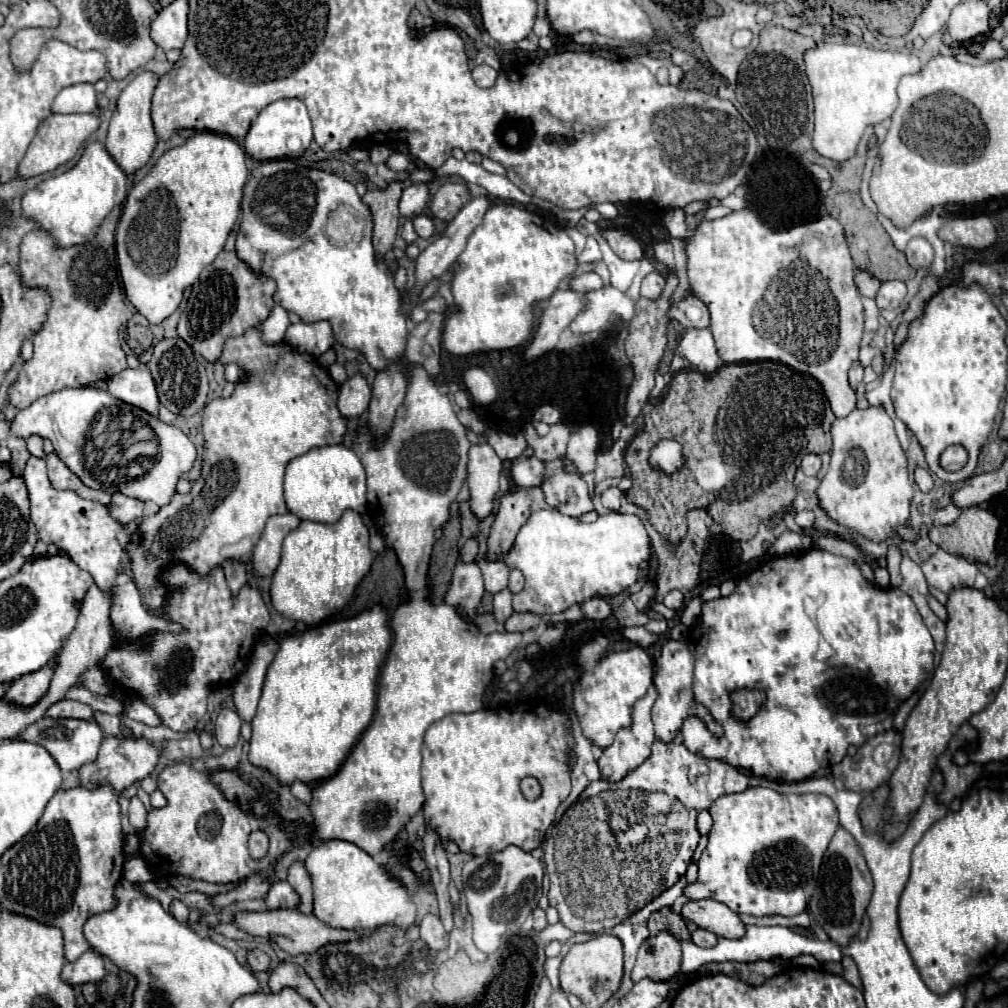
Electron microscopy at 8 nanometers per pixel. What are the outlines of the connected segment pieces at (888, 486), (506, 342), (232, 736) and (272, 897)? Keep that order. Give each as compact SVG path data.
M875 406L867 410L855 408L849 416L833 422L831 436L831 464L817 488L819 502L827 514L835 522L871 540L883 540L893 532L899 532L907 540L915 540L915 534L907 528L909 504L913 498L907 456L897 440L889 414Z
M495 204L483 218L483 222L473 230L467 240L465 250L459 254L453 266L451 292L459 314L451 314L443 328L443 348L455 356L467 356L475 352L489 350L511 350L523 346L535 328L533 306L537 302L549 300L559 284L571 278L577 270L575 244L557 228L553 222L545 222L539 214L529 212L513 204Z
M223 708L217 716L215 722L215 738L223 748L233 748L239 740L239 728L241 728L241 718L235 710Z
M275 882L269 888L265 902L267 902L269 910L277 910L277 908L291 908L293 910L299 904L299 898L287 882Z

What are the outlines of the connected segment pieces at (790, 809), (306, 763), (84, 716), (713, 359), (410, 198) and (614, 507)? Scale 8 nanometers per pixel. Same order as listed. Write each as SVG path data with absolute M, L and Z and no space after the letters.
M749 786L745 792L719 796L711 804L709 814L713 818L713 828L709 832L709 844L697 862L699 878L685 888L691 900L713 898L737 914L753 916L795 916L807 910L823 854L839 828L837 806L831 798L823 794L781 794L771 788Z
M375 606L357 618L325 622L295 636L283 638L281 648L267 670L257 714L251 720L251 764L267 768L283 784L291 784L293 780L309 784L333 776L373 718L375 682L392 637L387 624L387 612L381 606Z
M59 700L47 712L51 718L79 718L79 720L93 720L93 710L87 704L75 700Z
M709 328L687 330L681 338L681 344L677 346L677 352L685 356L701 372L715 372L723 366L723 360L717 354L713 334Z
M423 182L423 184L415 184L415 186L403 190L403 196L401 196L401 202L399 202L401 216L413 218L413 216L423 212L423 208L427 204L427 198L429 198L429 188L427 186L429 184Z
M615 486L607 488L603 494L601 494L601 502L603 506L609 510L609 512L617 512L619 506L621 506L621 500L623 500L623 492Z

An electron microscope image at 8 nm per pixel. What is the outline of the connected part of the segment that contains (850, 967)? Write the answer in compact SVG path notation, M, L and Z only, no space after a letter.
M843 956L841 964L843 964L843 968L845 968L845 972L843 972L843 978L845 978L847 982L851 982L853 986L859 986L859 988L861 988L861 980L859 980L859 972L857 972L857 966L855 966L855 962L853 962L849 956Z

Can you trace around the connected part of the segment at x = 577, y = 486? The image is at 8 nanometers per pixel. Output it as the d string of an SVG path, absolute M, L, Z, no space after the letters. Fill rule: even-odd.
M555 458L543 464L545 464L545 476L543 476L541 490L549 506L573 518L579 518L593 510L589 488L581 478L581 474L571 472L565 466L563 458Z

